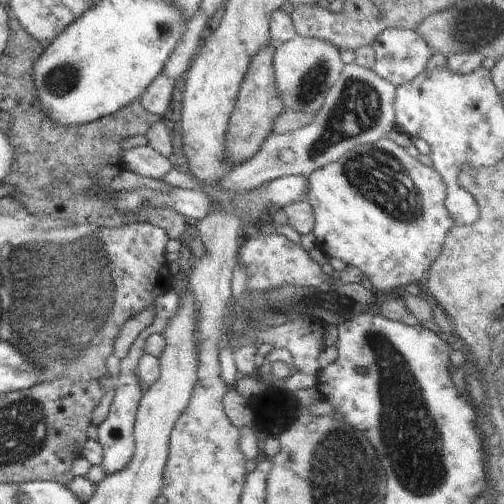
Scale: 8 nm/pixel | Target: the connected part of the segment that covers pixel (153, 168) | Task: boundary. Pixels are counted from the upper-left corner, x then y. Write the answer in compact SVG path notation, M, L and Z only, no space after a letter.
M150 145L124 150L123 162L124 168L146 178L160 179L172 168L170 158L156 152Z

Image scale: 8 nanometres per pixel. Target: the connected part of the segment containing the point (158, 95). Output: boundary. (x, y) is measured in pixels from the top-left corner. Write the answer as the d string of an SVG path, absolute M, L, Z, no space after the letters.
M160 74L144 89L139 100L141 105L153 115L162 118L170 106L175 80L168 75Z

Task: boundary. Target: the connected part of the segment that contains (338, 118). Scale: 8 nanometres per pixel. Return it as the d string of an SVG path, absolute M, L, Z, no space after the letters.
M356 63L345 64L338 80L325 96L322 108L313 116L313 121L302 129L294 132L274 133L262 143L260 150L248 160L241 162L220 181L223 189L242 193L260 187L269 181L280 177L300 175L307 177L317 168L327 165L333 160L340 159L340 156L350 152L350 150L362 146L372 145L378 139L384 137L390 130L396 128L395 122L395 96L396 89L391 82L384 80L372 69L362 68Z

